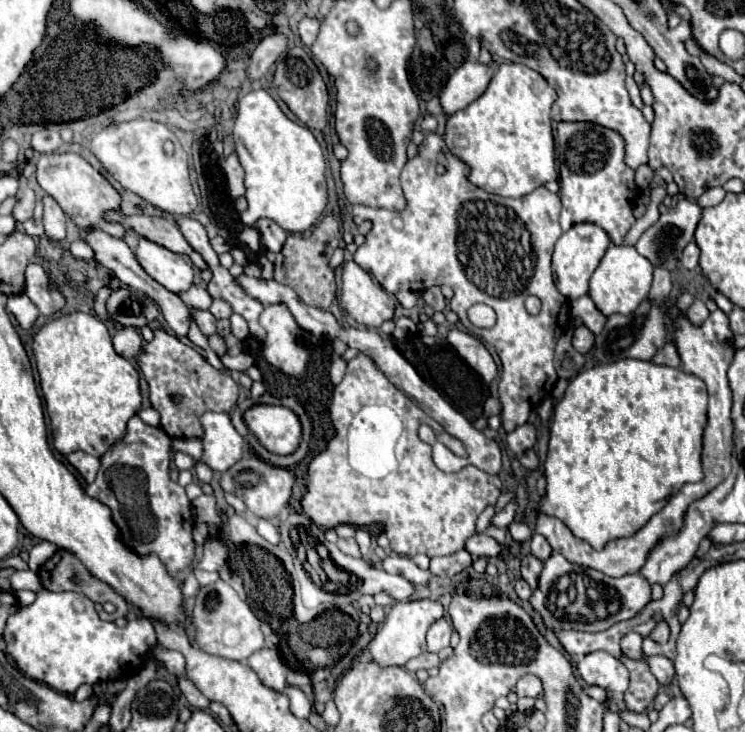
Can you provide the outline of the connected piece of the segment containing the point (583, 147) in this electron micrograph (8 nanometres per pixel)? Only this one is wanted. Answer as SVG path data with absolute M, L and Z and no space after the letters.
M559 123L557 155L561 161L559 197L563 209L571 213L573 223L589 221L607 231L615 245L621 245L625 233L633 225L631 199L637 195L633 169L623 163L625 143L617 131L593 123Z

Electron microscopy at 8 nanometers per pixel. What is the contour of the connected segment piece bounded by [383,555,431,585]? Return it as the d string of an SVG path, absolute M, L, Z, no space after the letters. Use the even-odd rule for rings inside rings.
M389 555L383 561L383 569L387 573L399 573L403 577L407 577L409 581L413 581L415 585L427 585L431 573L429 571L421 571L409 557L403 555Z

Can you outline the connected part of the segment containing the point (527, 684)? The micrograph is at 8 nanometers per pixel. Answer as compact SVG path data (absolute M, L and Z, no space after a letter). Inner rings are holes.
M525 675L517 681L517 687L515 687L515 693L519 697L537 697L541 695L543 691L543 685L541 685L541 679L539 677L533 677L533 675Z

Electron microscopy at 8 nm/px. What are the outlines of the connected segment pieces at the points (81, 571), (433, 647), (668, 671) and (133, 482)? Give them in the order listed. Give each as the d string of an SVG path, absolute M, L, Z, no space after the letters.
M59 549L41 569L41 583L49 591L77 591L87 595L93 603L107 603L111 601L117 607L117 615L125 617L127 603L121 595L117 595L107 583L95 579L85 565L69 551Z
M445 617L437 619L427 631L427 651L437 653L439 649L447 647L449 639L451 639L451 633L453 633L453 627L449 625L449 621Z
M649 657L649 667L651 667L651 673L657 677L657 681L661 685L669 685L675 677L675 669L673 669L673 661L667 659L667 657Z
M133 415L125 435L101 455L99 473L95 481L87 485L85 493L111 509L113 521L121 529L121 539L135 553L157 553L167 571L175 575L193 561L195 543L191 537L191 501L187 499L185 489L169 479L169 453L169 435L159 427L143 423L139 415Z

